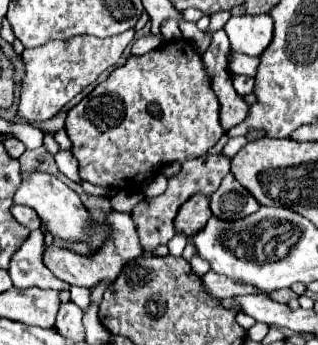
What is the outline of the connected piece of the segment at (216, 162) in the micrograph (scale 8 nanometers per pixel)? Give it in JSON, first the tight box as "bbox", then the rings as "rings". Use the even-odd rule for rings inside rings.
{"bbox":[131,153,229,255],"rings":[[[221,153],[217,155],[203,155],[201,159],[191,159],[191,161],[185,161],[181,165],[181,171],[173,177],[169,177],[169,187],[163,195],[159,197],[145,197],[141,203],[135,205],[131,217],[133,221],[137,223],[137,231],[139,231],[139,239],[141,239],[141,245],[145,249],[147,255],[151,255],[151,251],[157,247],[157,245],[163,245],[163,243],[169,243],[169,239],[175,235],[175,227],[173,227],[173,221],[175,221],[175,215],[179,211],[179,207],[193,195],[201,193],[201,195],[213,195],[221,183],[221,179],[229,173],[229,159],[223,157]]]}

